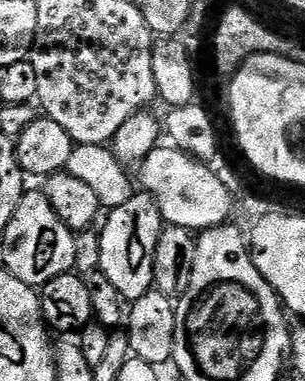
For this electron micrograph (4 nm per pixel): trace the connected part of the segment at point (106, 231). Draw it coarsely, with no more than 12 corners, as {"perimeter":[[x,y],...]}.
{"perimeter":[[137,191],[108,210],[99,272],[126,302],[154,288],[160,208]]}

